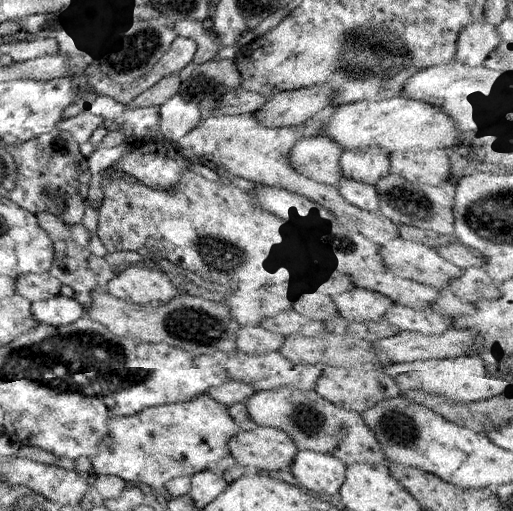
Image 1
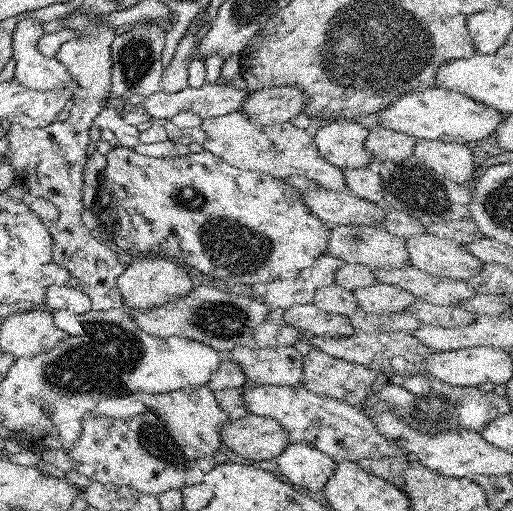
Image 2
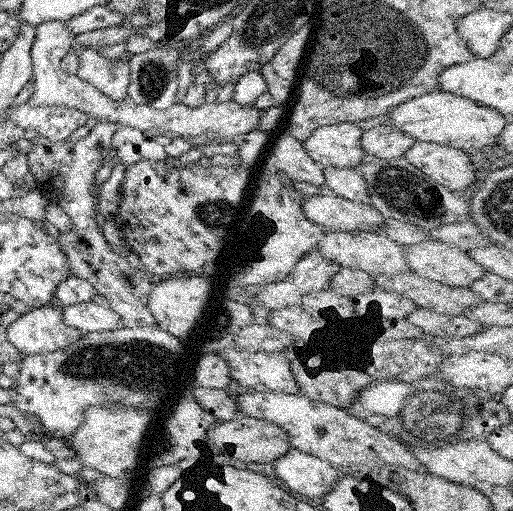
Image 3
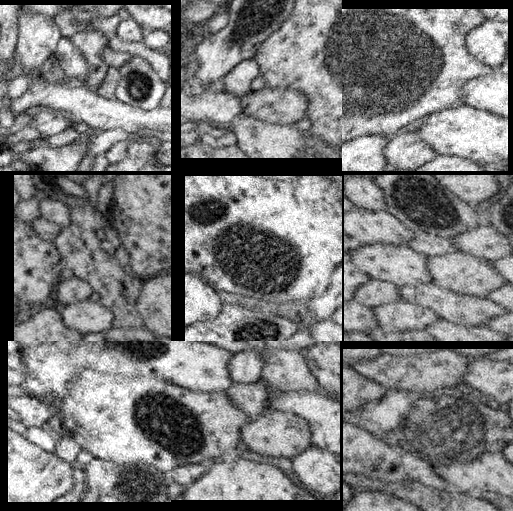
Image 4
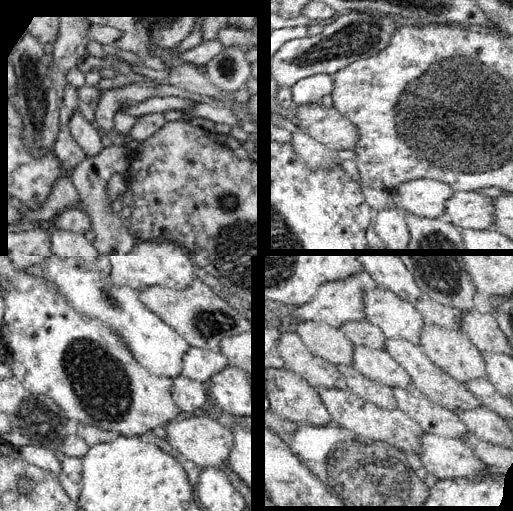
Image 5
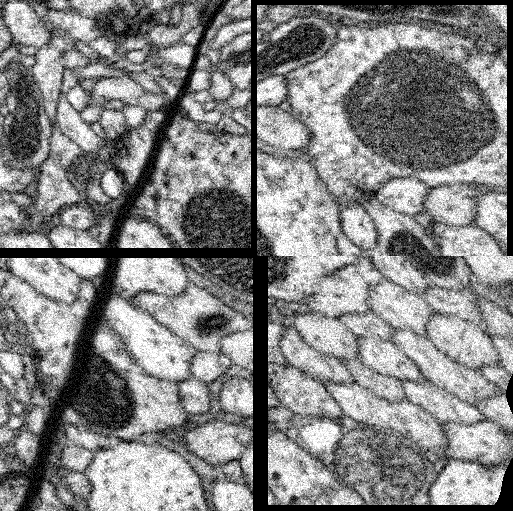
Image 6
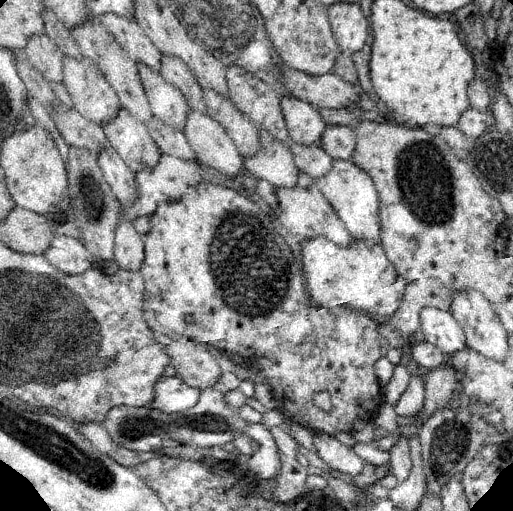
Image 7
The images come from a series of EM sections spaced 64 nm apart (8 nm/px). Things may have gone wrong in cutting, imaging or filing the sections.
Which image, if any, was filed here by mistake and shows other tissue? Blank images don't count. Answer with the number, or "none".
none

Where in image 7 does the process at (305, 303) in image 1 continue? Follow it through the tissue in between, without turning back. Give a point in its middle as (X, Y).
(211, 144)

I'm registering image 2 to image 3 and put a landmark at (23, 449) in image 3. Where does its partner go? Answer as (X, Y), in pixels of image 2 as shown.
(21, 455)

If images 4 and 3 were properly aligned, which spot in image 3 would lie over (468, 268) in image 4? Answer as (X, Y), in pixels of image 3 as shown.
(454, 260)

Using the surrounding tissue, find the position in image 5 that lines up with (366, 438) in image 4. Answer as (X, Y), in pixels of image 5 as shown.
(291, 455)

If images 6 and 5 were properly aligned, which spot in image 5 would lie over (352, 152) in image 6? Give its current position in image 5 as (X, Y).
(389, 152)

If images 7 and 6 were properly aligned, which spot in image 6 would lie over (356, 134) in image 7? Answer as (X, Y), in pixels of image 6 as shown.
(187, 410)

